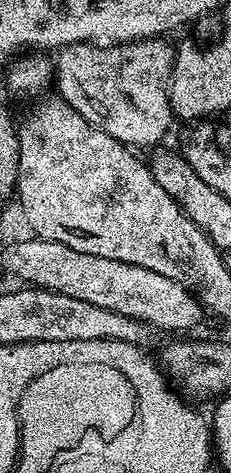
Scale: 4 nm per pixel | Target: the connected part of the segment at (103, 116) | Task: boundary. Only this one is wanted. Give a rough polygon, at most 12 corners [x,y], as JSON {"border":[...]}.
{"border":[[163,37],[54,60],[53,87],[132,149],[173,124]]}

